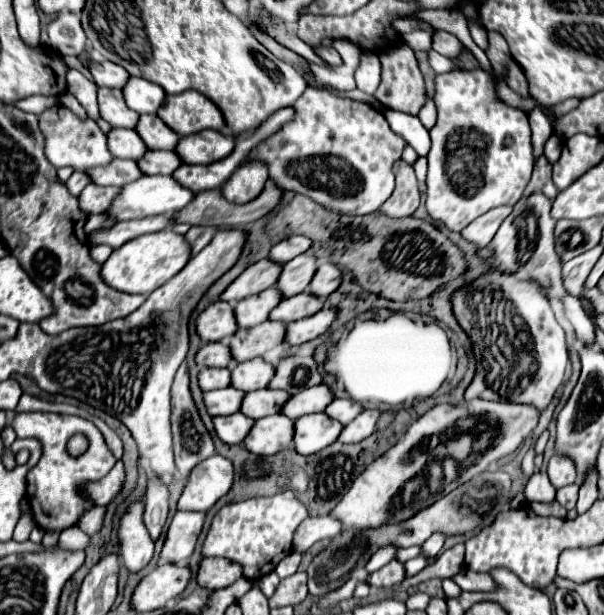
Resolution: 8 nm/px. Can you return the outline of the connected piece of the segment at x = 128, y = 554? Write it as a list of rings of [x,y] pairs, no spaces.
[[[137,500],[127,506],[123,516],[119,518],[119,548],[121,558],[127,570],[141,570],[153,556],[153,538],[149,536],[145,524],[143,524],[143,510],[145,502]]]

